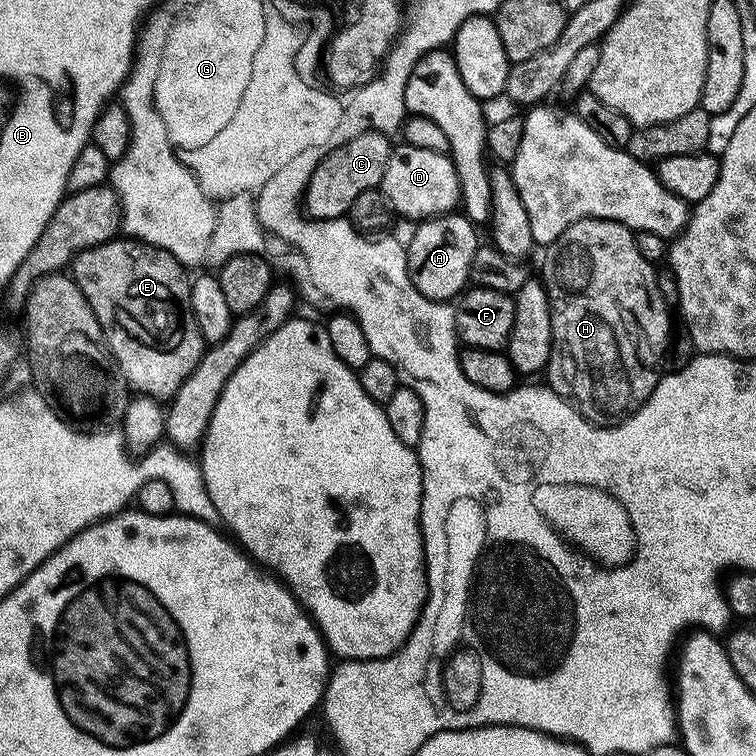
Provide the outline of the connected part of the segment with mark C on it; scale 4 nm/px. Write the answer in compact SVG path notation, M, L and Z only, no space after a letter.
M367 132L358 138L348 140L346 146L334 150L318 166L308 187L306 212L313 221L343 220L349 215L351 207L366 191L379 189L386 178L386 166L394 151L389 137L382 132Z

